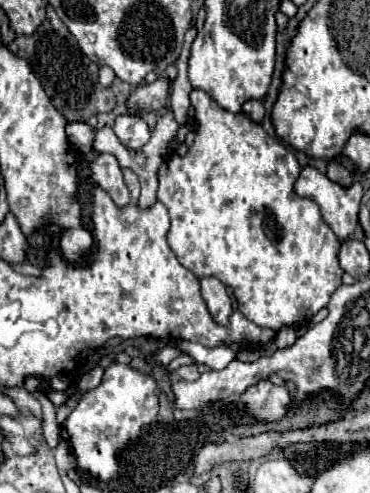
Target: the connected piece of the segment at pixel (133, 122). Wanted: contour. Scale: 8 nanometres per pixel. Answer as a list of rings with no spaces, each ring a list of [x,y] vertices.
[[[129,114],[119,116],[115,120],[113,130],[119,142],[129,150],[141,150],[149,142],[149,136],[151,136],[151,130],[141,116],[129,116]]]

